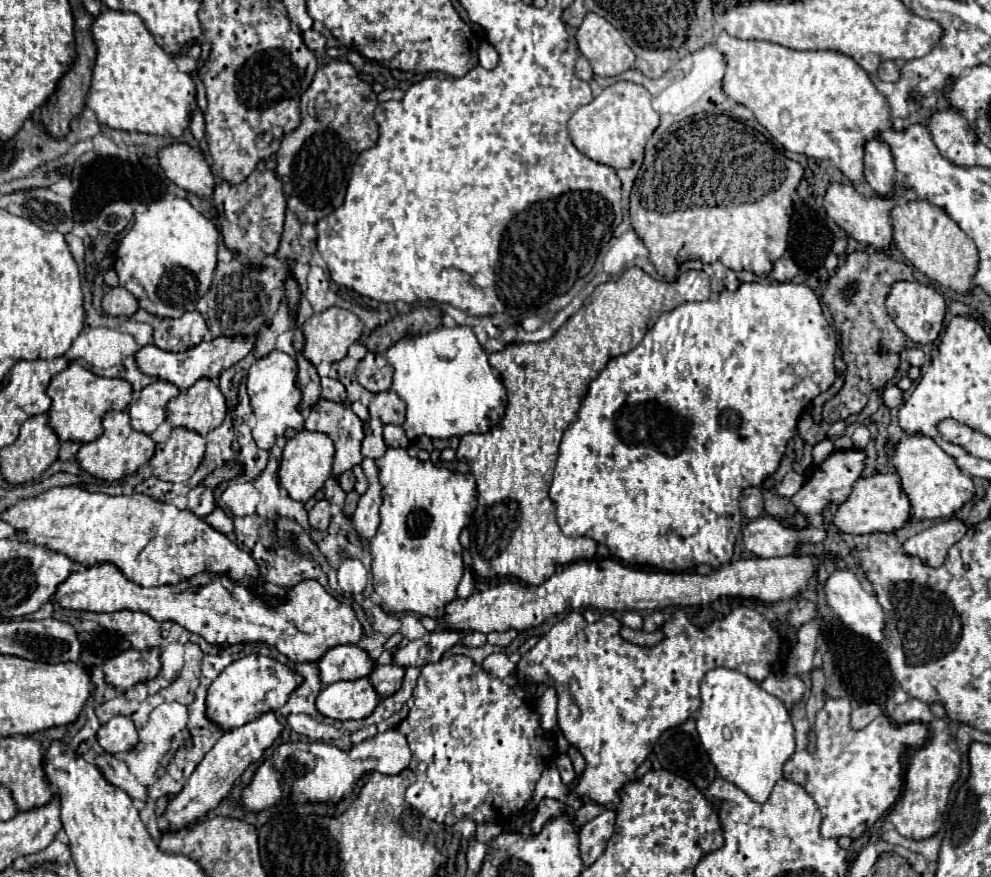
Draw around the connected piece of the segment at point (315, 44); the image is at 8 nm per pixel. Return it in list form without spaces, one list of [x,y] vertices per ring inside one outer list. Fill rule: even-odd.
[[[314,29],[306,31],[302,37],[304,37],[306,47],[308,47],[308,49],[312,49],[312,51],[322,51],[322,49],[324,49],[324,45],[326,45],[326,37],[324,37],[322,33],[314,31]]]

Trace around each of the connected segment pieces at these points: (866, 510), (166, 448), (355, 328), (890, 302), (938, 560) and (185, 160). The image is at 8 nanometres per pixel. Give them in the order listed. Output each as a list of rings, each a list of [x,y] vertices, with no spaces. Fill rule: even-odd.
[[[876,473],[872,477],[858,479],[852,485],[850,497],[838,507],[832,517],[832,523],[850,535],[864,535],[864,533],[894,533],[903,527],[910,517],[910,501],[902,491],[900,477],[896,473]]]
[[[178,427],[172,431],[166,443],[156,445],[156,453],[150,459],[152,473],[164,481],[184,483],[202,463],[204,451],[206,439],[200,433]]]
[[[330,307],[302,323],[306,337],[302,353],[314,365],[320,361],[342,361],[348,347],[358,341],[362,327],[362,321],[352,311]]]
[[[898,281],[892,285],[886,297],[886,309],[908,339],[912,339],[914,343],[926,345],[926,343],[932,343],[942,331],[944,315],[946,315],[946,301],[940,293],[936,293],[928,285],[922,285],[918,281]]]
[[[950,517],[946,521],[934,523],[926,531],[910,537],[902,545],[902,549],[904,549],[904,553],[922,557],[932,567],[940,567],[946,561],[948,549],[954,543],[958,543],[966,535],[966,531],[968,531],[968,525],[962,519]]]
[[[174,143],[160,149],[156,157],[166,177],[180,189],[200,199],[212,197],[218,185],[218,177],[214,175],[214,171],[198,149],[186,143]]]

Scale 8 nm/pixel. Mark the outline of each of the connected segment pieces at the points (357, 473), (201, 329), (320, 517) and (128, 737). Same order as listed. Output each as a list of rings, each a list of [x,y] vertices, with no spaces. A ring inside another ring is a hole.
[[[356,465],[352,471],[354,471],[354,477],[356,477],[356,485],[354,485],[354,491],[356,491],[358,495],[362,495],[362,493],[368,489],[368,481],[366,481],[366,475],[364,475],[364,471],[362,471],[362,467],[360,467],[360,465]]]
[[[192,311],[192,313],[184,313],[180,319],[164,319],[160,323],[160,327],[164,327],[164,331],[160,331],[160,337],[158,337],[158,331],[156,331],[156,345],[162,347],[162,349],[168,349],[166,345],[166,337],[170,335],[180,335],[180,337],[186,337],[190,347],[198,345],[202,341],[202,337],[206,335],[208,327],[206,327],[206,321],[202,319],[202,315],[198,311]]]
[[[320,499],[310,511],[310,525],[314,529],[326,529],[328,523],[330,523],[330,503],[326,499]]]
[[[114,717],[98,729],[98,743],[110,755],[132,751],[138,743],[138,733],[128,717]]]

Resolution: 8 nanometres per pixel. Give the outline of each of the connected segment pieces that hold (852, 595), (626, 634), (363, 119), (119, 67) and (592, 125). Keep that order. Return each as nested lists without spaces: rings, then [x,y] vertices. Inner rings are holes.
[[[834,569],[830,573],[830,577],[824,583],[824,593],[826,593],[826,601],[832,607],[832,611],[842,619],[842,623],[846,627],[850,627],[854,633],[868,637],[874,643],[882,641],[882,629],[884,629],[884,611],[878,603],[878,599],[874,595],[870,595],[868,591],[864,591],[864,587],[860,585],[860,581],[856,579],[856,575],[848,569]]]
[[[622,627],[620,629],[620,637],[626,639],[626,641],[630,641],[630,643],[634,643],[634,645],[652,647],[652,645],[656,645],[664,637],[664,633],[660,629],[654,631],[654,633],[646,633],[646,631],[634,631],[630,627]]]
[[[332,61],[330,65],[322,67],[316,73],[312,85],[302,95],[300,103],[302,123],[294,131],[284,135],[282,145],[276,153],[276,163],[278,163],[276,173],[282,179],[288,209],[294,211],[302,223],[316,223],[344,203],[344,193],[354,161],[358,159],[360,151],[374,147],[378,141],[378,123],[372,119],[376,105],[378,101],[372,87],[358,77],[356,69],[350,63],[342,61]]]
[[[102,11],[92,25],[96,43],[96,65],[86,97],[86,107],[96,113],[98,123],[118,131],[180,137],[196,109],[196,85],[190,75],[178,71],[174,59],[156,45],[136,13]]]
[[[618,81],[606,87],[592,103],[580,107],[568,121],[574,147],[596,163],[614,169],[632,167],[644,155],[644,147],[658,127],[658,113],[652,109],[652,95],[636,83]]]

